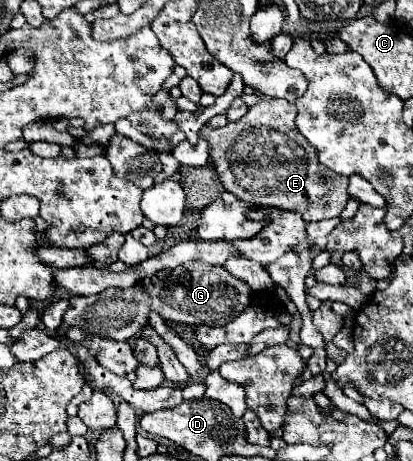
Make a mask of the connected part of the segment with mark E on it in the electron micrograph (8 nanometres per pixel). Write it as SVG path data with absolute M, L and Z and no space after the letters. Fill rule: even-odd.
M262 99L258 105L250 107L246 117L242 117L240 121L228 123L222 129L210 129L206 125L206 129L202 129L202 133L200 133L200 137L210 143L210 157L216 165L216 173L220 175L222 185L226 187L226 191L234 193L238 199L300 213L306 223L338 217L348 201L348 193L346 193L348 177L336 175L334 171L326 169L318 161L312 145L298 133L296 125L294 125L294 117L296 117L294 103L290 103L286 99Z

